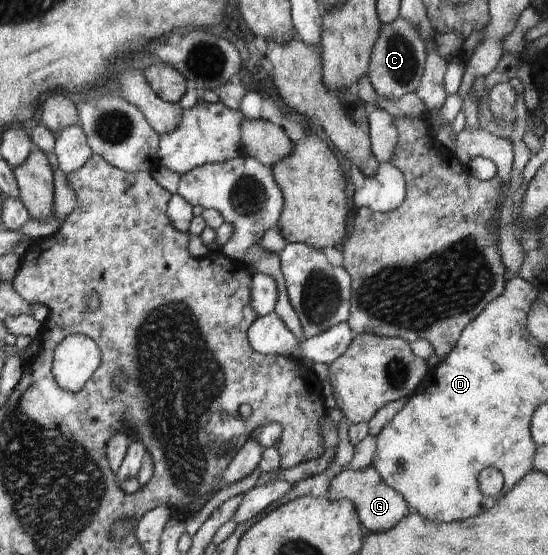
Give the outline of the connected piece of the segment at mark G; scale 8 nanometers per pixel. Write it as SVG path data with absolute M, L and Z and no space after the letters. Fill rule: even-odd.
M369 466L363 471L344 470L331 481L325 496L333 502L343 499L350 500L356 508L362 526L371 532L385 532L385 530L393 528L395 524L399 524L399 520L409 514L409 510L407 510L409 506L403 496L387 486L373 466Z

